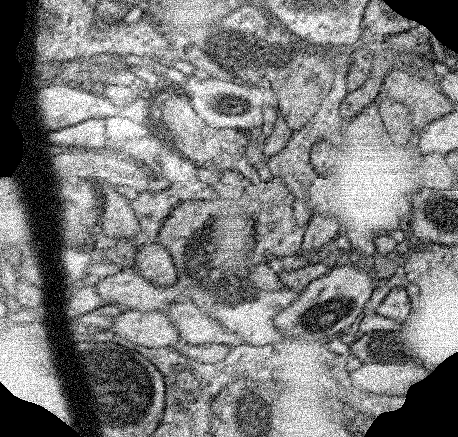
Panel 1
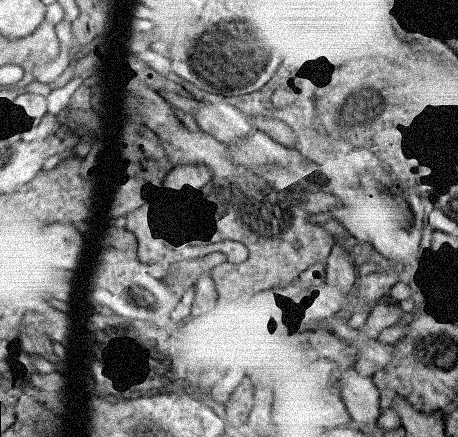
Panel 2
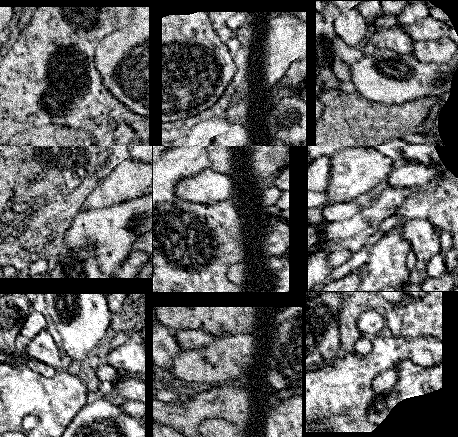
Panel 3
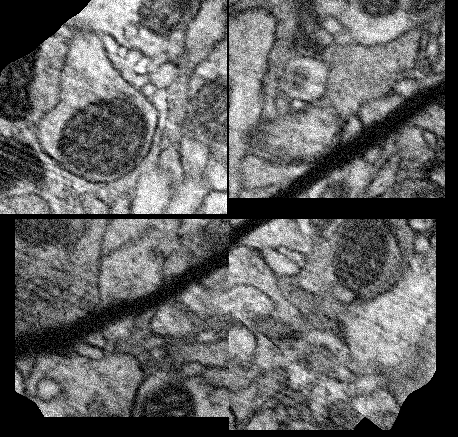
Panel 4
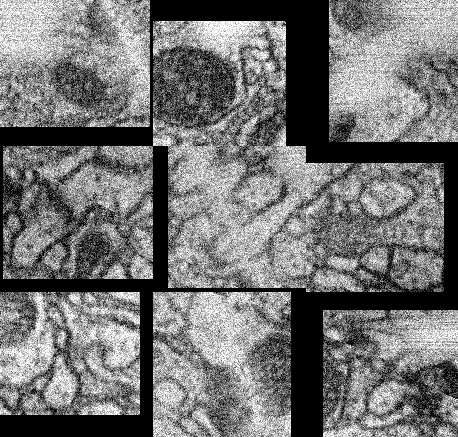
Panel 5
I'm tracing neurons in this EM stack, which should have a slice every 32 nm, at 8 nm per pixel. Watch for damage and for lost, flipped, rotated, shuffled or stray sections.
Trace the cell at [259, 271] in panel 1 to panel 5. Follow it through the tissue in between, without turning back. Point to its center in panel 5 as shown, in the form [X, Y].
[188, 205]

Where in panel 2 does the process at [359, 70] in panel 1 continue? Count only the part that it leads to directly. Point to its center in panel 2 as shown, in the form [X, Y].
[241, 402]

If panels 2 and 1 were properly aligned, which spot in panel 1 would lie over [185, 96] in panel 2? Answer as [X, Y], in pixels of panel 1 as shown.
[97, 328]

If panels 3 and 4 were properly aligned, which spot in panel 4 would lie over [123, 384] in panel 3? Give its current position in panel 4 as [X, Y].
[171, 350]

